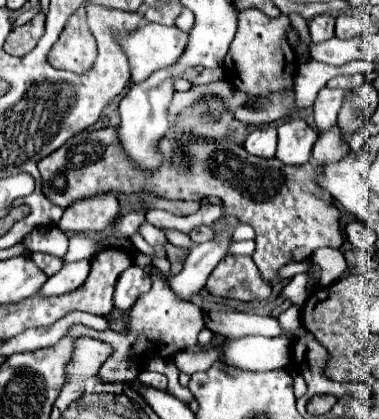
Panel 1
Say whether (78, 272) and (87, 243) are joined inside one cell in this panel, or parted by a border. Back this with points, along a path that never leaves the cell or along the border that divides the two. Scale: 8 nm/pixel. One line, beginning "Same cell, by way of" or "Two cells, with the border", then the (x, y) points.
Two cells, with the border (65, 263), (71, 264), (74, 262), (79, 262), (83, 259), (91, 259)

